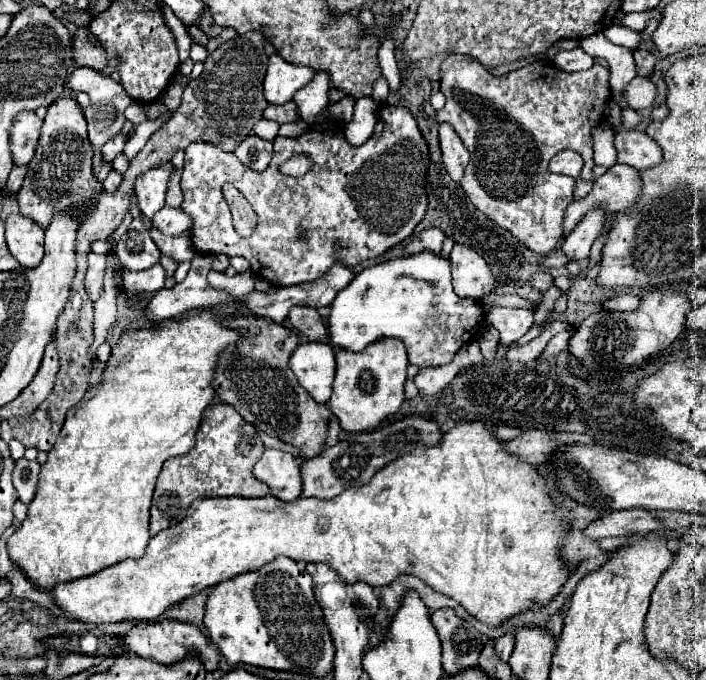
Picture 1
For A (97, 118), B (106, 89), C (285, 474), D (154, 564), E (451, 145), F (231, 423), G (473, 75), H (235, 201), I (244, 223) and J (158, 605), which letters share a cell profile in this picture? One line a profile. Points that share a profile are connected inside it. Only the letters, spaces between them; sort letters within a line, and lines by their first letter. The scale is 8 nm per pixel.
A B
C
D J
E
F
G
H I

